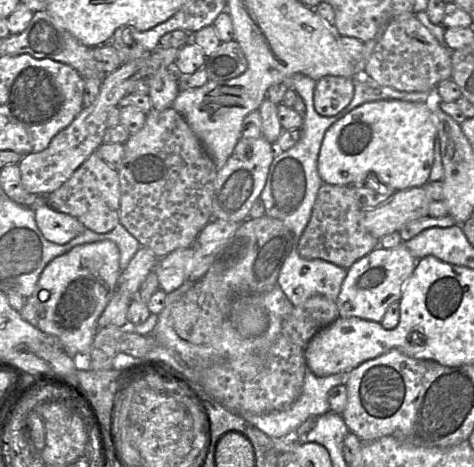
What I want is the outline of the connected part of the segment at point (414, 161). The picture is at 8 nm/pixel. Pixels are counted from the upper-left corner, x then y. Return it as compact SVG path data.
M379 100L364 103L331 125L318 156L323 183L362 187L370 176L396 191L423 187L434 162L437 127L431 109L422 102Z

